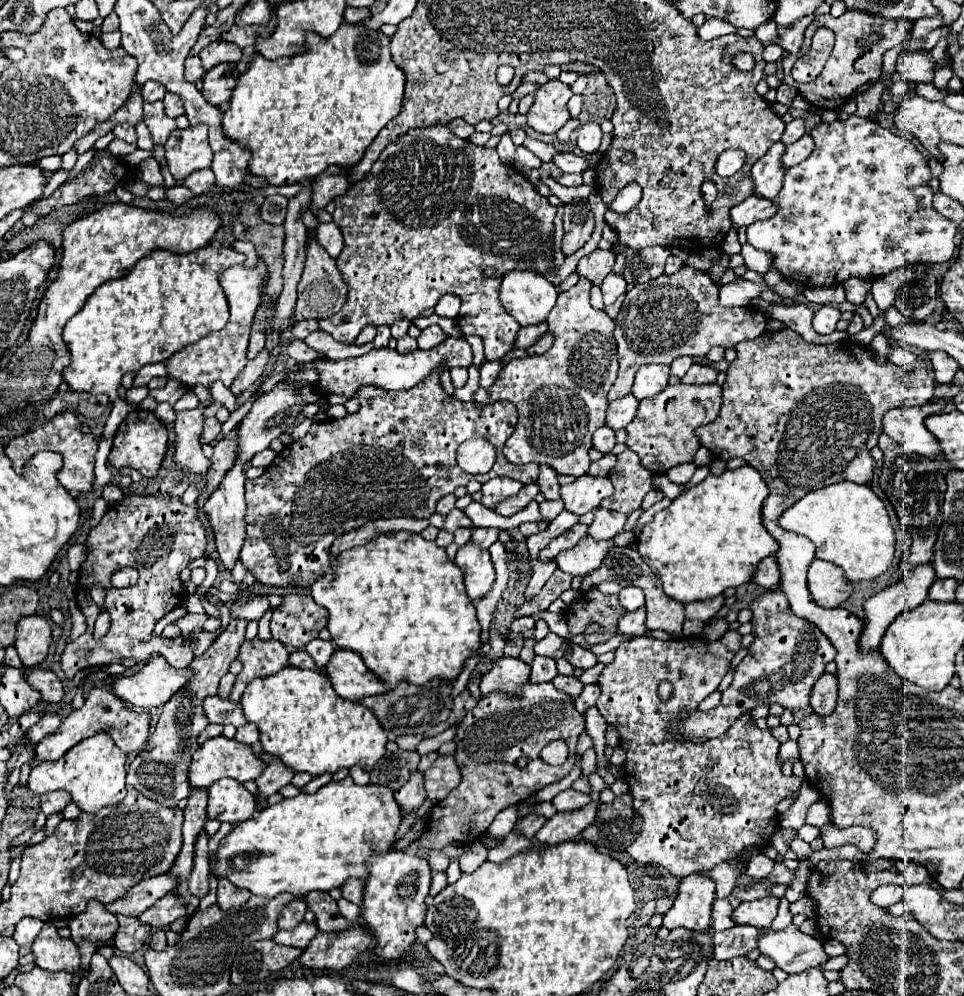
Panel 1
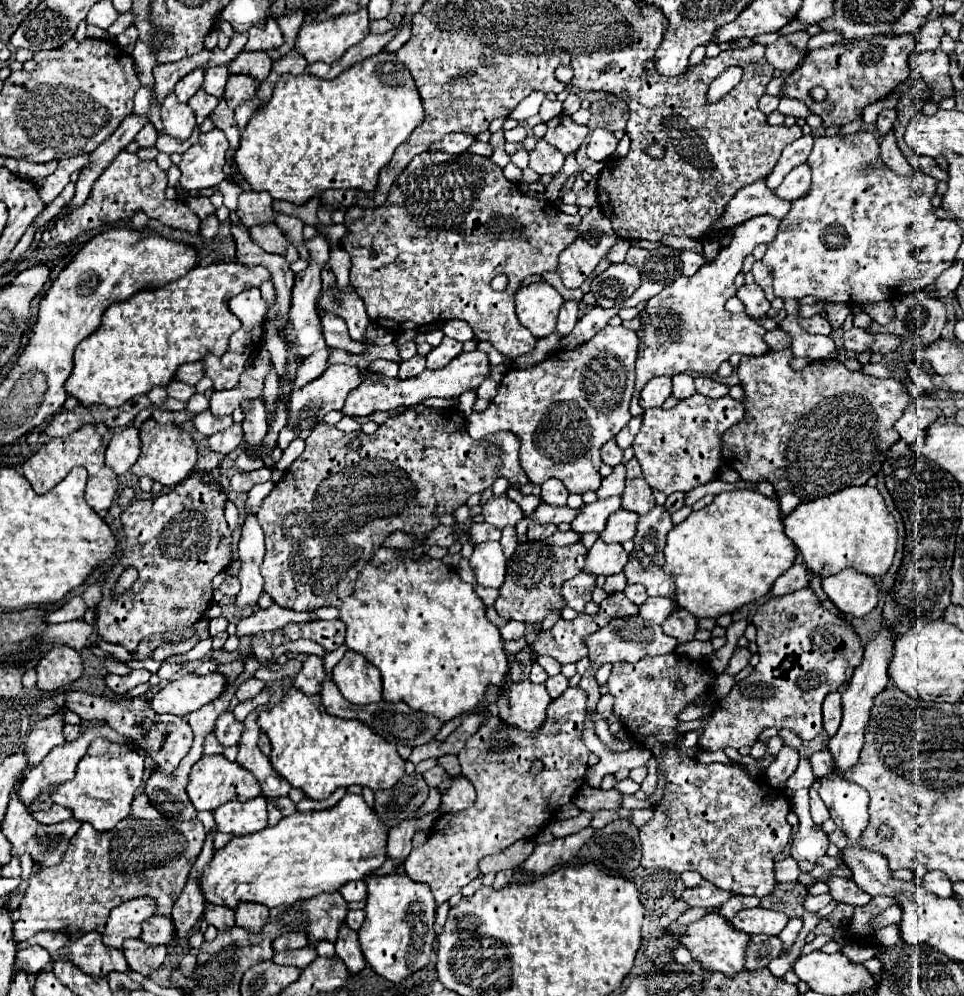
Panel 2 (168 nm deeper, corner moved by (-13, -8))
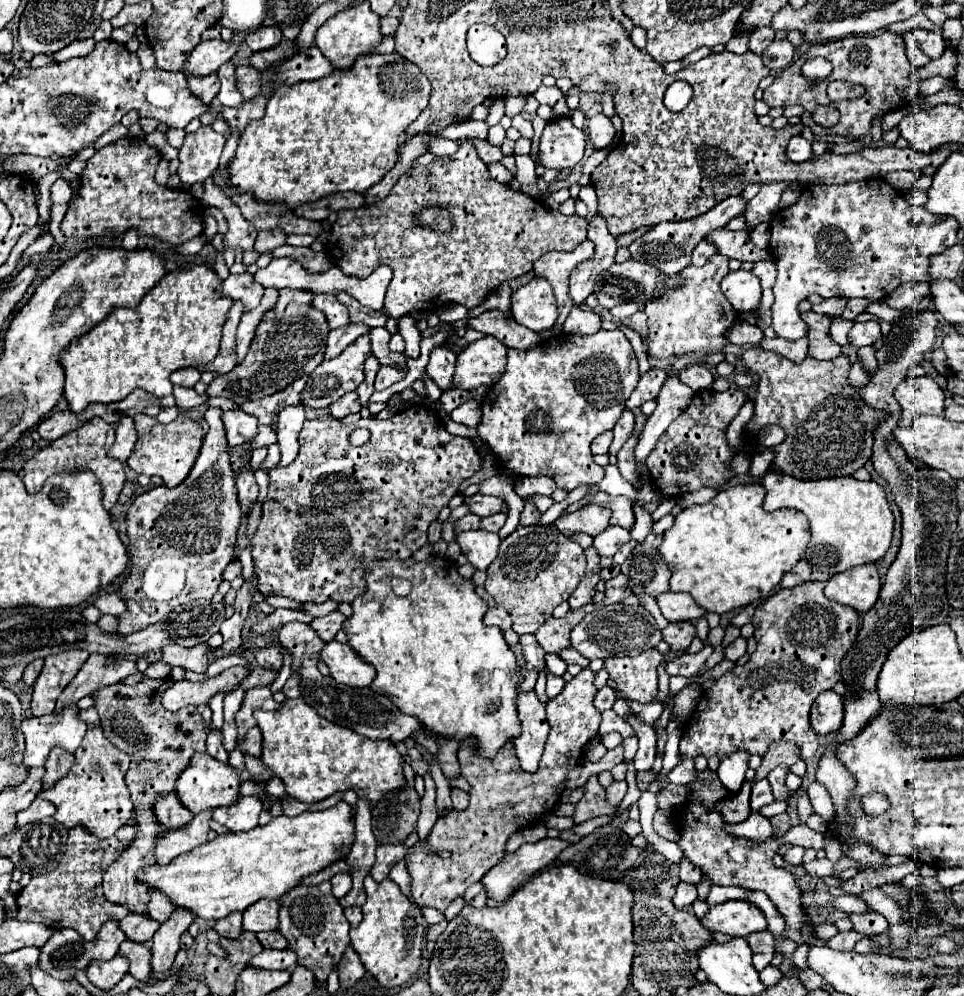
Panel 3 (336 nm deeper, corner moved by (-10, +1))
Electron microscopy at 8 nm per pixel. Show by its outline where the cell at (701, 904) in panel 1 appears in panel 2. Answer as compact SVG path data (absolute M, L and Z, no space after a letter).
M718 909L706 911L706 915L686 927L686 931L680 935L682 945L696 957L706 971L722 971L726 975L734 975L744 969L744 949L748 943L748 935L734 929L726 917L718 913Z

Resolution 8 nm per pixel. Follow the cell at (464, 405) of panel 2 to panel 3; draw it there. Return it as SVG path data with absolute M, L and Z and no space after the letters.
M467 400L459 408L455 408L449 416L451 416L453 422L459 422L459 424L475 428L479 424L479 420L481 420L481 408L479 408L479 404L475 400Z

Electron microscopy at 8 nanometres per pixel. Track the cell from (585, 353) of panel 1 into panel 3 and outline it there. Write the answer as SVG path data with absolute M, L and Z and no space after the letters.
M601 330L591 336L559 334L551 338L551 344L543 342L531 350L509 350L505 374L481 402L483 418L477 434L487 442L495 458L517 476L549 476L557 482L557 488L567 492L585 484L597 484L605 474L593 462L589 446L599 434L613 430L637 382L637 358L621 330Z

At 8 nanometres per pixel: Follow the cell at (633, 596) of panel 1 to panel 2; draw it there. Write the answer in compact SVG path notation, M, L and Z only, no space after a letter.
M648 597L646 603L640 605L638 615L642 619L654 621L654 623L662 623L670 615L672 607L674 607L674 601L668 599L668 597Z

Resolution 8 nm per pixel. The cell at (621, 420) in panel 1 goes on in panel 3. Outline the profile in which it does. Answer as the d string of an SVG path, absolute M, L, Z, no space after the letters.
M625 410L625 412L621 414L621 418L617 420L615 428L613 428L615 438L613 438L613 444L611 444L611 448L609 448L609 454L617 454L617 452L621 450L621 446L623 446L623 444L627 442L627 438L631 436L633 428L635 428L635 416L633 416L631 410Z

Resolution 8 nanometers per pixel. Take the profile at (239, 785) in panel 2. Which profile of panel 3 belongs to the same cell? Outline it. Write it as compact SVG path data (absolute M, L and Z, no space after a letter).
M203 752L203 754L195 754L189 760L189 766L181 772L181 776L177 780L175 792L177 792L177 798L181 800L181 804L191 814L199 814L205 810L219 808L219 806L235 804L235 800L239 798L239 794L237 794L239 782L241 782L241 778L237 776L237 772L229 764L223 764L215 758L211 758L207 752Z

